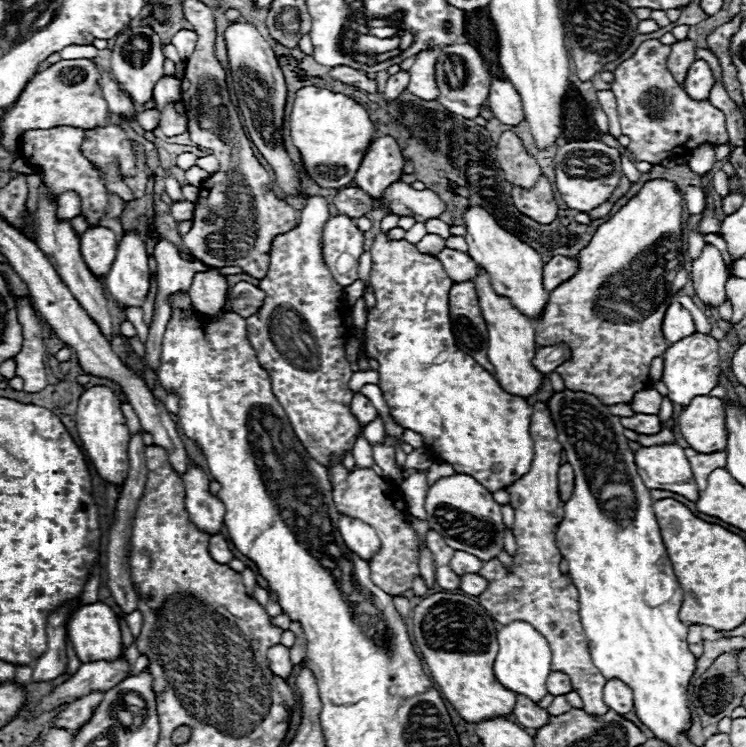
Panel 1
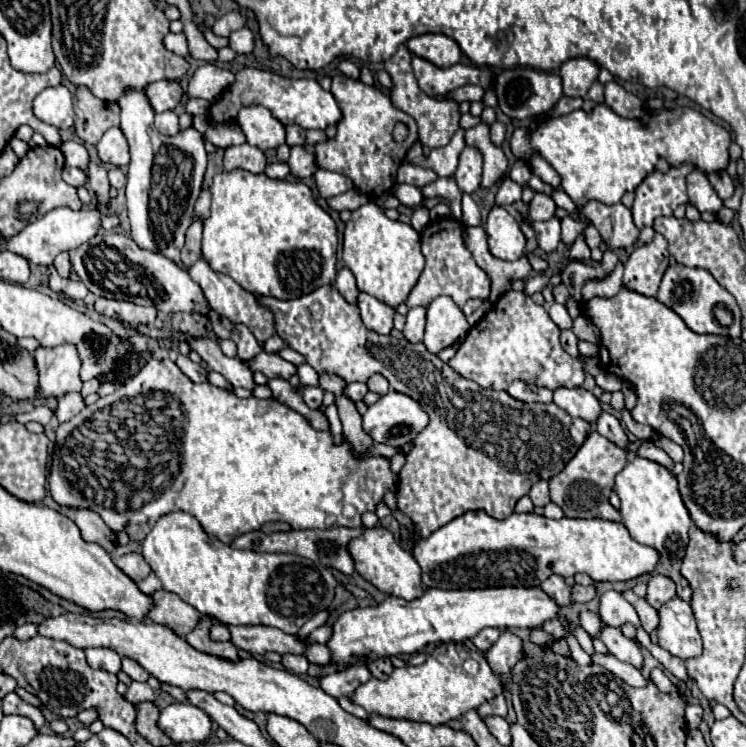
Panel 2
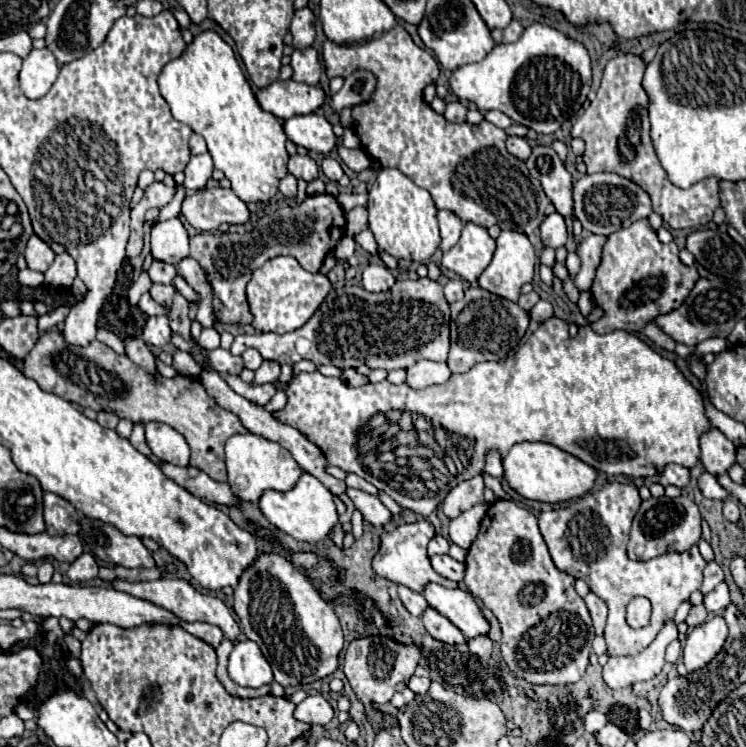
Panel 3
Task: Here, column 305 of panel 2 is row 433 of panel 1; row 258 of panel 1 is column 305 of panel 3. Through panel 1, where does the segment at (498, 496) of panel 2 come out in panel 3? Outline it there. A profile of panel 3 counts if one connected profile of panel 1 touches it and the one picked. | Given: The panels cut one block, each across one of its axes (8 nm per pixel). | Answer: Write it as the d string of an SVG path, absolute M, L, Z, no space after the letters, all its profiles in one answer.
M276 256L268 260L264 266L256 268L256 272L252 272L252 278L248 282L246 296L248 296L250 312L254 316L252 326L260 332L274 332L274 334L292 332L310 320L310 316L324 302L330 288L332 284L328 276L320 272L316 274L306 272L294 258Z

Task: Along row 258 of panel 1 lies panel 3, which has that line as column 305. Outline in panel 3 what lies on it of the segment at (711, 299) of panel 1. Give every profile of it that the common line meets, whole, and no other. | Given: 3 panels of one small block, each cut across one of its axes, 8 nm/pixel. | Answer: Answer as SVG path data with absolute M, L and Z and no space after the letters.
M316 694L316 696L306 696L306 698L296 706L294 716L296 716L296 720L306 722L306 724L326 726L326 724L332 720L334 710L332 710L332 706L328 704L328 700L326 700L322 694Z

